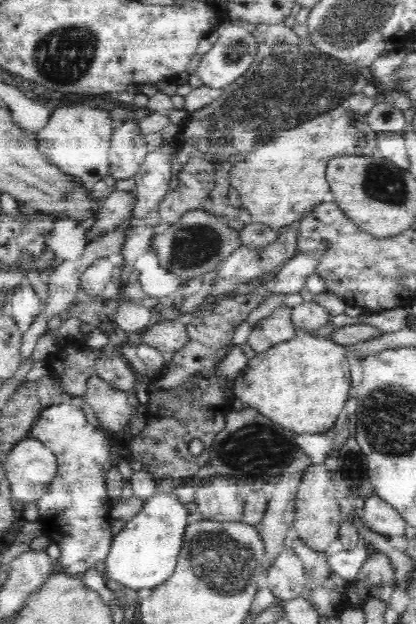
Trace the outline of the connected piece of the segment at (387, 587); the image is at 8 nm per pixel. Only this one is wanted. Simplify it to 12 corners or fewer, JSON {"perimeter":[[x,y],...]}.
{"perimeter":[[378,551],[354,582],[362,603],[387,604],[399,589],[391,559]]}

